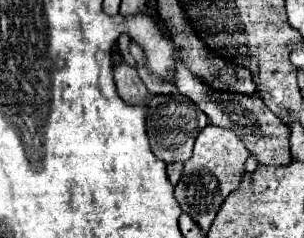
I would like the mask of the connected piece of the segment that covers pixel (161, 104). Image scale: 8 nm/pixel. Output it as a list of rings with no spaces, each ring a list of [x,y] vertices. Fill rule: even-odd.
[[[170,93],[170,95],[154,95],[148,101],[148,111],[146,111],[146,131],[150,137],[150,147],[152,153],[162,159],[164,163],[184,163],[186,159],[192,157],[192,147],[198,137],[198,133],[208,125],[208,117],[204,111],[200,111],[188,97],[180,93]]]

